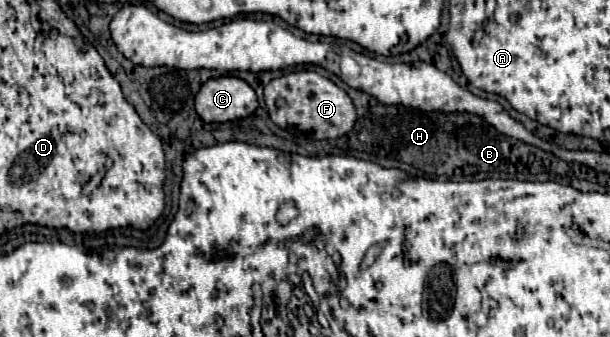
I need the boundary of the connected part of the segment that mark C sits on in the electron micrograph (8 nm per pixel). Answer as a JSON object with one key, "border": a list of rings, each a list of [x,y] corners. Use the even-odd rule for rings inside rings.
{"border":[[[238,77],[206,81],[196,93],[196,113],[208,123],[226,123],[250,117],[258,107],[254,89]]]}

